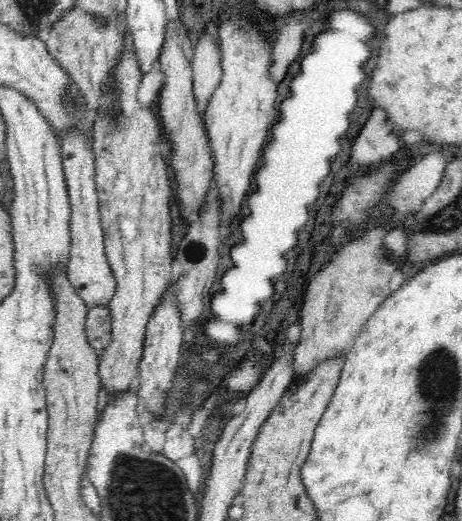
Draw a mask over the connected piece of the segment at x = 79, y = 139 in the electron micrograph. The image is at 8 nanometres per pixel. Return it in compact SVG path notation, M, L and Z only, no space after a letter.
M66 129L64 137L61 138L61 150L68 198L70 198L70 210L72 210L69 221L69 228L72 231L72 245L70 245L70 252L68 252L67 276L89 310L86 323L84 323L86 338L88 344L96 351L100 361L103 349L111 340L112 318L108 302L116 291L116 280L105 254L104 230L101 226L98 192L96 192L93 141L89 141L89 137L85 133L81 133L79 129Z

